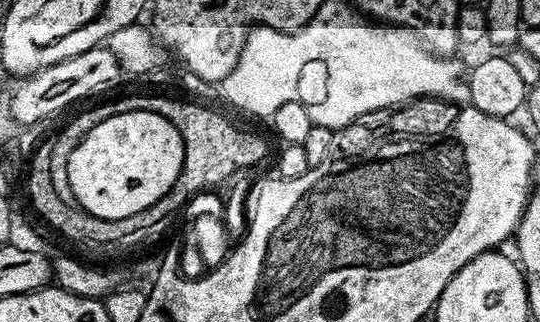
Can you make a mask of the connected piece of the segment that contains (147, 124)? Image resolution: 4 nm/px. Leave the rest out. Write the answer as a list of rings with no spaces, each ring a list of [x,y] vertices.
[[[127,110],[102,120],[66,159],[76,205],[106,220],[122,220],[150,208],[178,180],[184,145],[180,133],[149,110]]]

